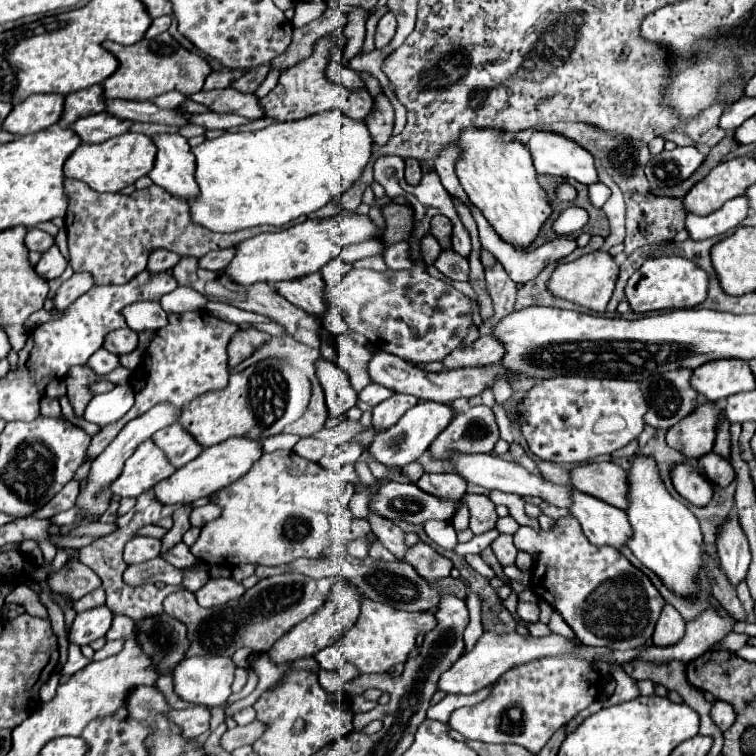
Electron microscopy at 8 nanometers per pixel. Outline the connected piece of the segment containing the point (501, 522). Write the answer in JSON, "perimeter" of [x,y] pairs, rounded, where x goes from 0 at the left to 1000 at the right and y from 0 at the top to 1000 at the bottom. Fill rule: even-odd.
{"perimeter":[[[664,684],[664,687],[659,687],[659,692],[656,692],[656,700],[661,702],[661,705],[675,705],[675,708],[680,708],[685,700],[688,700],[688,694],[685,694],[685,689],[680,687],[680,684]]]}

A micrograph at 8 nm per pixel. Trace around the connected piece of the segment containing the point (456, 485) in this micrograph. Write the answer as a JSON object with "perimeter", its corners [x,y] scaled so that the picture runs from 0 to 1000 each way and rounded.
{"perimeter":[[[561,626],[553,634],[550,642],[558,644],[561,649],[574,652],[574,655],[608,660],[611,652],[616,649],[619,639],[608,628],[603,628],[603,626]]]}

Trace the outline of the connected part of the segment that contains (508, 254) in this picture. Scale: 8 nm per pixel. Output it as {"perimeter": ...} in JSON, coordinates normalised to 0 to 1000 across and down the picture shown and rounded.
{"perimeter":[[[622,271],[622,274],[624,274],[624,287],[635,306],[638,327],[646,329],[667,351],[667,356],[683,374],[696,374],[696,372],[706,369],[722,351],[754,337],[762,329],[759,316],[735,313],[733,319],[725,319],[722,324],[717,324],[706,332],[690,335],[690,332],[680,329],[675,321],[667,321],[653,308],[653,300],[648,295],[643,295],[643,290],[638,290],[638,282],[627,271]]]}

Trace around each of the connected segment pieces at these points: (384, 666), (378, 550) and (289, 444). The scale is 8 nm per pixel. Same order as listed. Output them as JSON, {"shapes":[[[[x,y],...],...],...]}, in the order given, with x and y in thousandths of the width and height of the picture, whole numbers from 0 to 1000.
{"shapes":[[[[481,790],[476,800],[476,816],[468,829],[447,848],[447,858],[452,869],[466,877],[476,892],[513,890],[526,877],[534,877],[540,864],[545,861],[550,843],[556,837],[566,837],[577,829],[577,813],[571,808],[521,808],[505,798],[495,798],[492,792]]],[[[497,716],[497,718],[492,718],[492,724],[489,724],[489,737],[492,739],[497,739],[497,742],[526,742],[526,737],[524,734],[519,734],[503,716]]],[[[370,573],[370,575],[362,575],[362,578],[347,581],[347,583],[344,583],[347,599],[360,599],[360,597],[365,597],[365,594],[386,594],[394,581],[397,581],[397,578],[392,578],[392,575],[378,575],[378,573]]]]}

